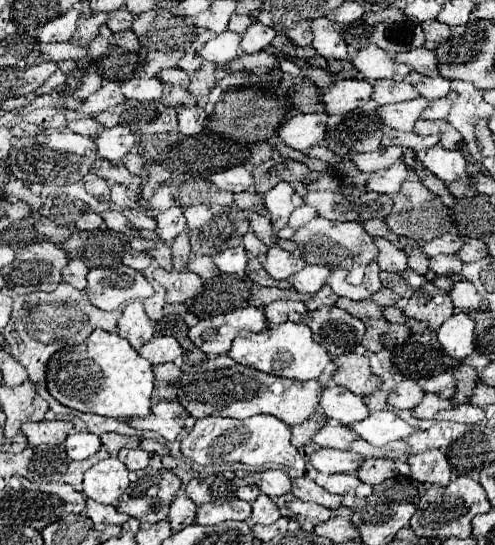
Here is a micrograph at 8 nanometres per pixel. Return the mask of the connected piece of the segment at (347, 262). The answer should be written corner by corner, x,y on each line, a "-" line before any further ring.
315,217
305,227
301,227
293,239
299,247
299,253
303,255
307,263
325,265
331,269
347,269
351,283
361,283
365,267
371,261
375,261
375,257
379,255
375,239
363,229
359,221
341,223
341,221
329,221
323,217

